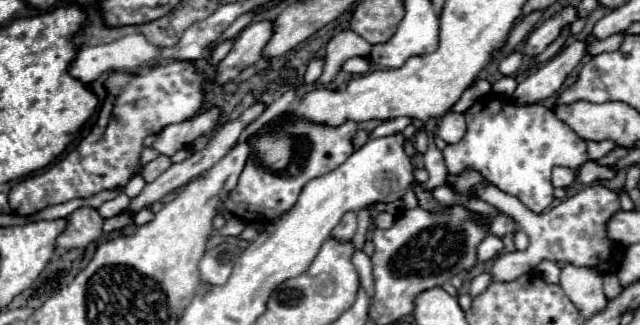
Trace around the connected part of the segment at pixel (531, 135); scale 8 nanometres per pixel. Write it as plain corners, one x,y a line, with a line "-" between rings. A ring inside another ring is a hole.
485,96
465,110
465,118
467,134
443,150
449,174
459,176
467,170
475,170
501,192
519,198
535,214
547,210
555,200
551,184
553,168
565,166
579,170
589,158
585,140
569,130
569,126
543,104
515,106
503,96

